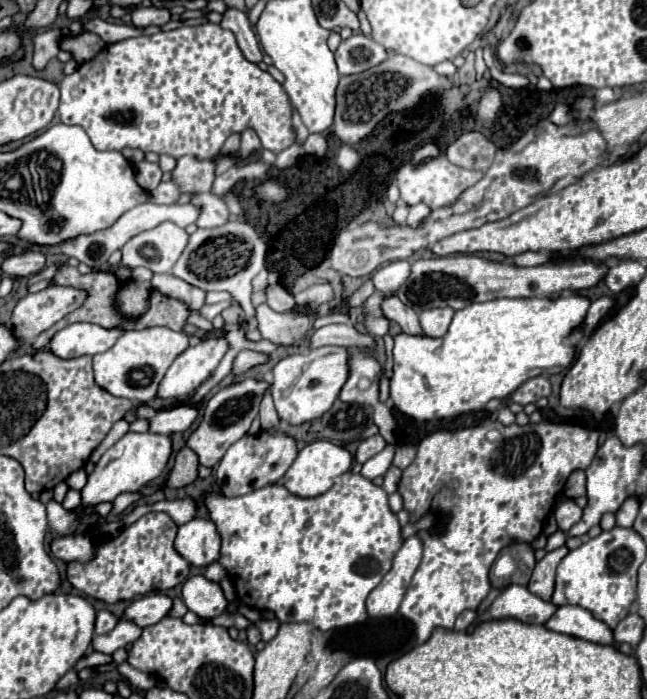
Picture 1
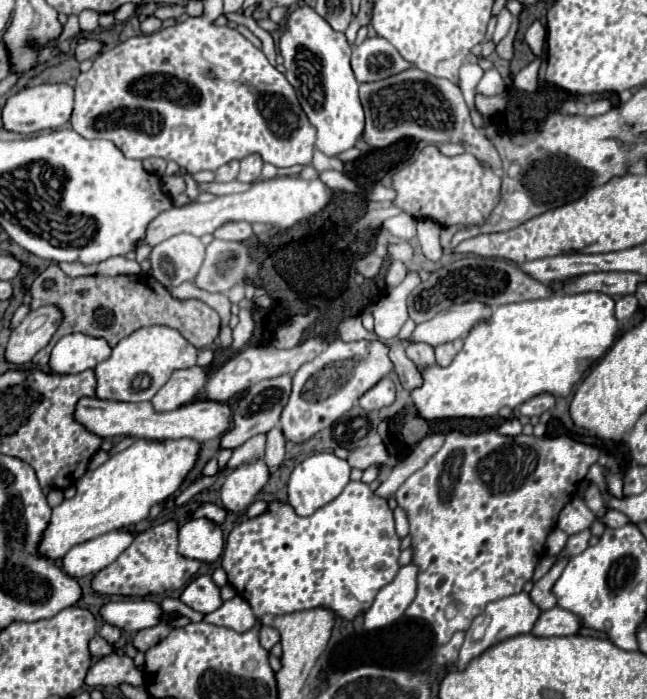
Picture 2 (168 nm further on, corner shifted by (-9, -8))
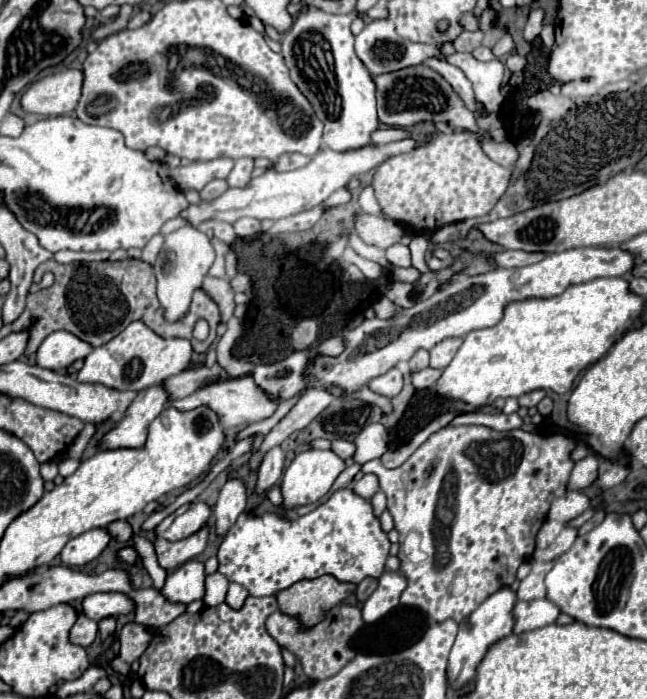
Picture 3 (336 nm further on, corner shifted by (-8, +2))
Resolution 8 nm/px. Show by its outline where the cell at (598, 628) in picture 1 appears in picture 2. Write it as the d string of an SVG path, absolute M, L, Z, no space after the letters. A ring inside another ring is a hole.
M554 606L550 610L542 610L532 634L534 636L570 636L576 634L580 628L580 622L576 622L574 614L568 614L568 610Z

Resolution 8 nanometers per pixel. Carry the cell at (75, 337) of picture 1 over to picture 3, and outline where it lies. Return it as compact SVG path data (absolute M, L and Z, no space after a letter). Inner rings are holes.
M53 332L43 340L43 344L37 350L37 364L41 368L49 368L55 372L65 370L75 360L83 360L93 350L91 344L85 340L79 340L77 336L71 336L71 332Z

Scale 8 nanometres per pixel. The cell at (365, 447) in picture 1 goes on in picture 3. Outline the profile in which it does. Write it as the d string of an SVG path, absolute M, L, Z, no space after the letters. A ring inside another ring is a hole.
M333 440L333 446L331 446L331 450L337 454L337 456L341 456L343 460L347 460L347 458L353 458L353 454L355 454L355 444L353 442L349 442L349 440Z

